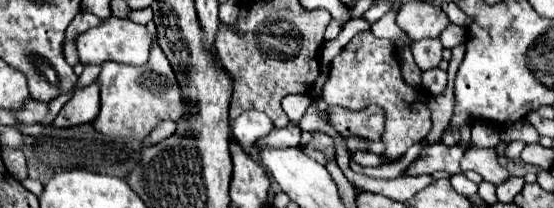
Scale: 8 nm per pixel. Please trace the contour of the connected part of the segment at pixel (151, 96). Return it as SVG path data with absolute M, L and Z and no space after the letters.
M154 41L150 59L144 65L122 65L110 61L102 63L98 85L102 107L92 125L108 137L146 137L160 121L176 121L178 117L182 117L182 113L186 113L186 107L180 105L182 101L174 71L158 41Z

